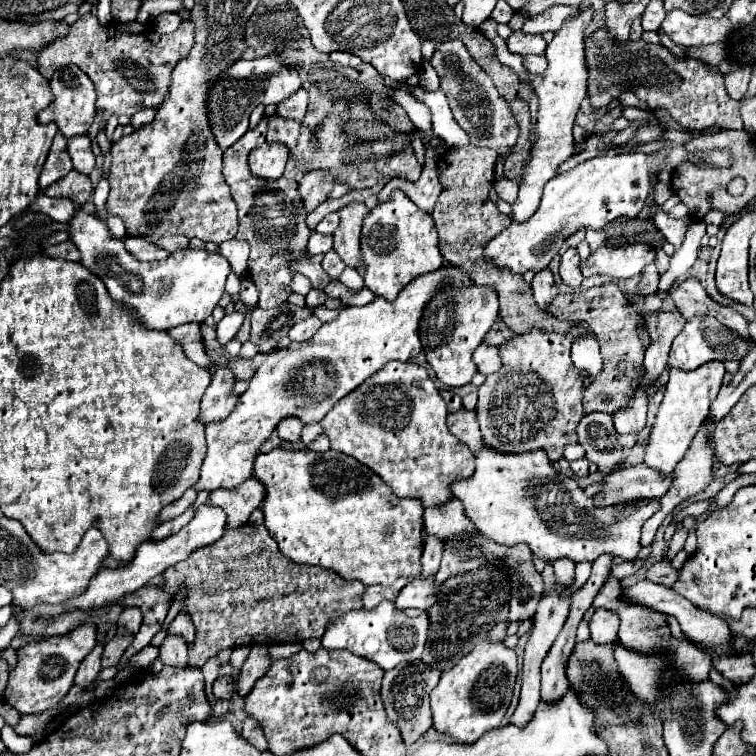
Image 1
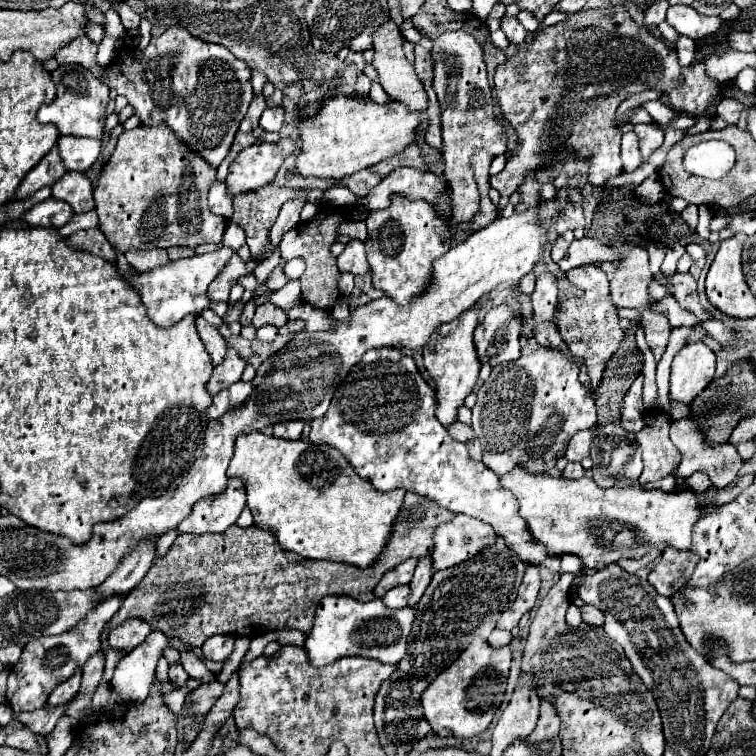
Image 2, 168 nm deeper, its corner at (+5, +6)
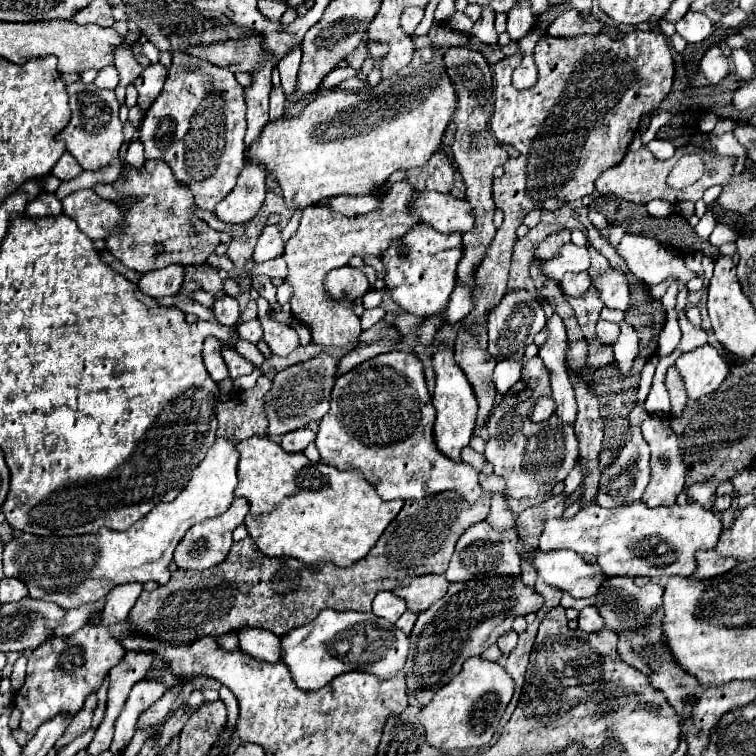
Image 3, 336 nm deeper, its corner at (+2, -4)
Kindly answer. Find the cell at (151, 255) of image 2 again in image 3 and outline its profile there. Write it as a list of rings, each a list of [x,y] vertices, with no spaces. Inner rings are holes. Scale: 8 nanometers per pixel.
[[[171,264],[157,272],[145,272],[139,280],[139,288],[147,296],[173,296],[183,284],[183,266]]]

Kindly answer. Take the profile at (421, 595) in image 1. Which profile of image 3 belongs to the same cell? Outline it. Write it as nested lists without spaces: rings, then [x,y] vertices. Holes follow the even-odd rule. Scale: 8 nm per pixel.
[[[379,592],[373,600],[373,614],[389,620],[391,624],[395,624],[395,620],[401,618],[405,610],[407,610],[405,600],[397,598],[393,592]]]

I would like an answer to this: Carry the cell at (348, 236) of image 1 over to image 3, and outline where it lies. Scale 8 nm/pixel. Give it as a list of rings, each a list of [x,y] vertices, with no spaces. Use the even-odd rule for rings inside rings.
[[[341,266],[329,272],[325,280],[325,288],[331,298],[349,298],[349,300],[361,298],[371,290],[367,276],[353,266]]]

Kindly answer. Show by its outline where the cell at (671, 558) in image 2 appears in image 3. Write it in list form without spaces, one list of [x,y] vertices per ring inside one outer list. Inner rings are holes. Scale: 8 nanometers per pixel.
[[[703,550],[703,552],[699,552],[695,556],[695,562],[697,562],[697,568],[691,574],[691,578],[695,578],[695,580],[709,580],[711,576],[725,574],[725,572],[729,572],[735,566],[733,560],[721,558],[715,550]]]

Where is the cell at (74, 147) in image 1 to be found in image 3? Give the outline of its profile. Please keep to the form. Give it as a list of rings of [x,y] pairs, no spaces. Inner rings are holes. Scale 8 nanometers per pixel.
[[[65,152],[59,162],[53,166],[51,174],[57,176],[59,180],[73,180],[83,172],[83,168],[77,164],[77,160],[73,160],[73,156],[69,152]]]

